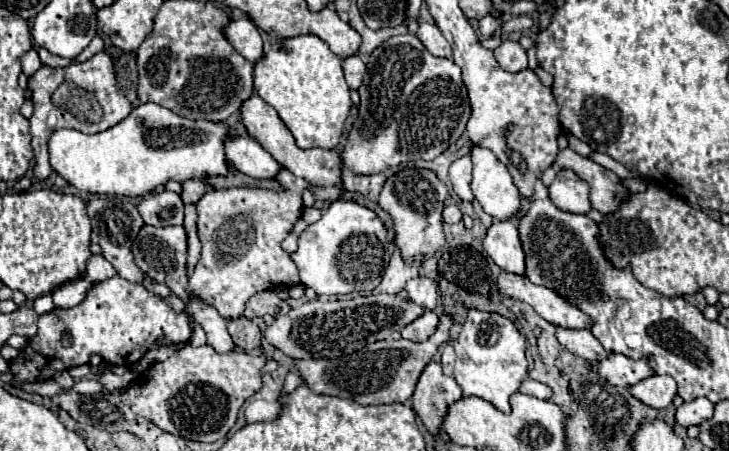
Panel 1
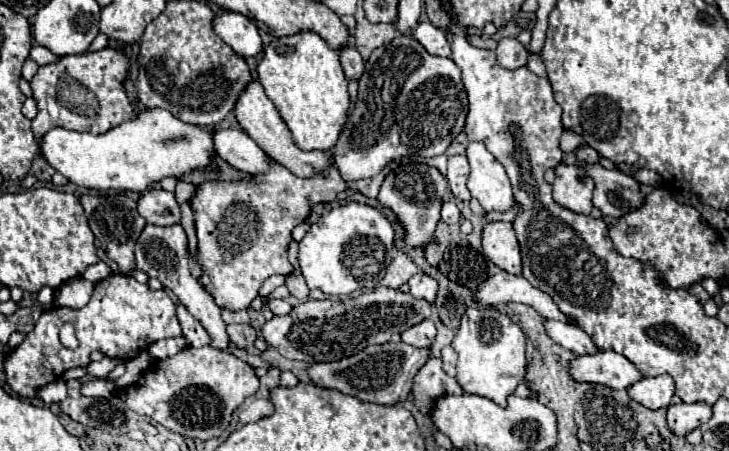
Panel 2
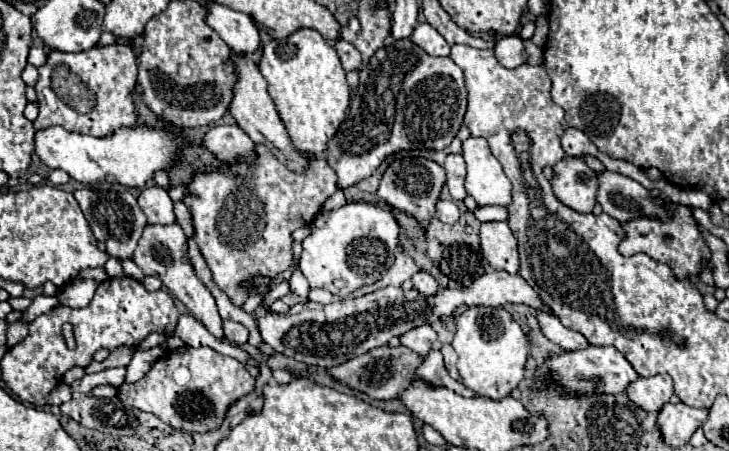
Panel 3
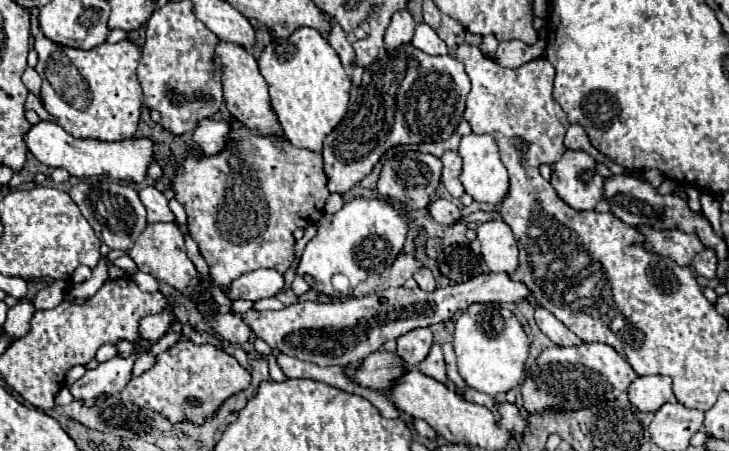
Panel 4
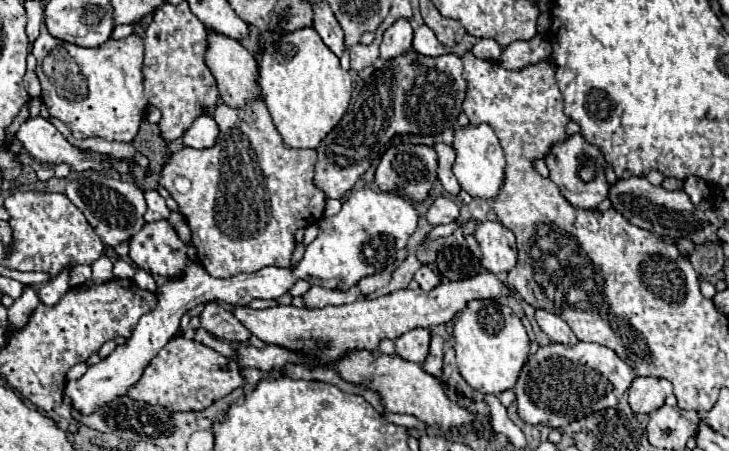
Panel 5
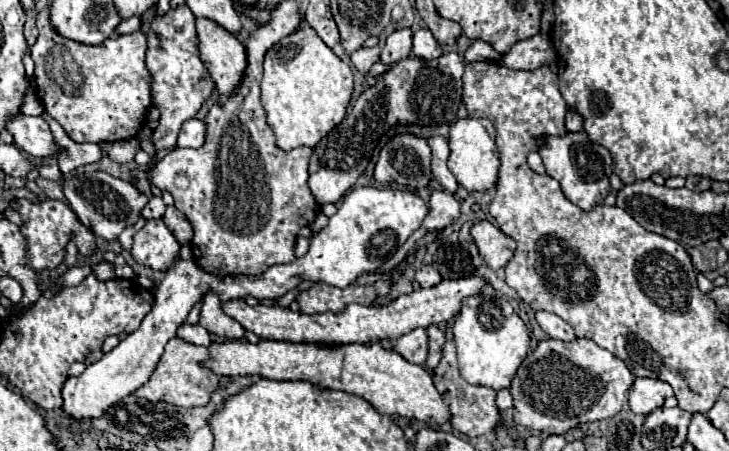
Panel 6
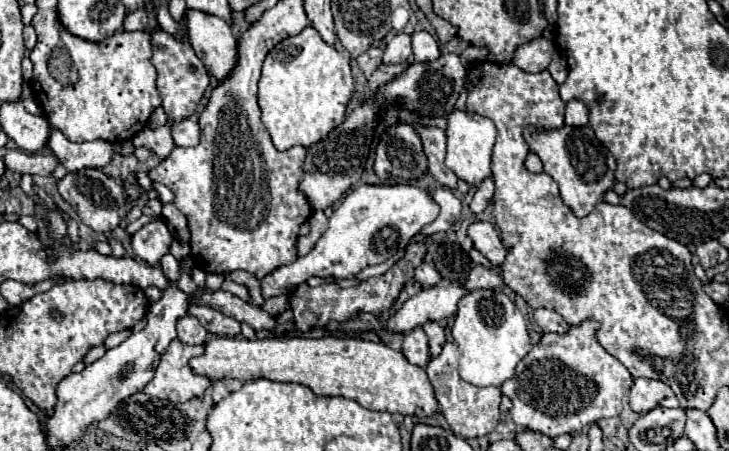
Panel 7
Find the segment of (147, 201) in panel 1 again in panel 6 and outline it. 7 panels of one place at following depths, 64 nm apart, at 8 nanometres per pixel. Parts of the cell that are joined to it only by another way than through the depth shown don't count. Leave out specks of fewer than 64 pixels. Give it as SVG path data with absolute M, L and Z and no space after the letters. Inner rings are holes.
M152 196L150 202L146 204L146 208L142 210L142 216L146 220L152 220L152 218L162 218L164 216L164 210L166 210L166 204L162 202L160 196Z

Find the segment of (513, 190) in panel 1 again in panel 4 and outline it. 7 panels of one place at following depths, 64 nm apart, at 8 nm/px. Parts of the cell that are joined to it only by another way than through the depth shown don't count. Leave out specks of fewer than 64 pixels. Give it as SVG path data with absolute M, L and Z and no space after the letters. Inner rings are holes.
M468 134L462 138L458 154L464 160L460 180L464 184L466 194L470 194L476 202L482 202L482 204L500 204L508 194L510 182L508 182L508 172L498 156L498 146L494 138L488 134Z

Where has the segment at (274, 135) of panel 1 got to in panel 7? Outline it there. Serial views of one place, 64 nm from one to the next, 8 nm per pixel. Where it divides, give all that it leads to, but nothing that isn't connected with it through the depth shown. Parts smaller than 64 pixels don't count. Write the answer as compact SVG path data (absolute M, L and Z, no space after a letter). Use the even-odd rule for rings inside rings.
M186 10L186 16L188 36L196 56L218 82L224 82L238 62L238 42L232 36L230 26L218 16L198 10Z

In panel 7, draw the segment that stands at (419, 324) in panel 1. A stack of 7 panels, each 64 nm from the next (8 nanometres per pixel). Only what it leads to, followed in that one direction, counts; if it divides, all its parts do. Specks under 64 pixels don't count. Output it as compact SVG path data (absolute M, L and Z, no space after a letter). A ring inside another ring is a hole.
M414 328L412 332L404 334L404 338L402 338L402 350L400 352L406 356L406 360L410 364L426 368L426 364L430 360L426 332L422 328Z

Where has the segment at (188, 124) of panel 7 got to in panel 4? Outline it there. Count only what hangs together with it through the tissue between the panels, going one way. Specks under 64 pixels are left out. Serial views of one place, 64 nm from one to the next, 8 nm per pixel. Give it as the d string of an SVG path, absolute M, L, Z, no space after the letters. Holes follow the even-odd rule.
M202 120L194 130L194 142L204 154L220 154L230 138L230 126L226 122Z

